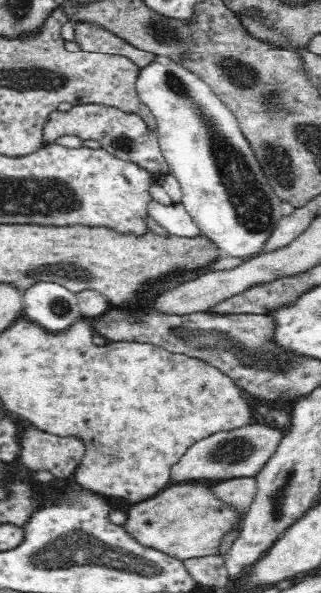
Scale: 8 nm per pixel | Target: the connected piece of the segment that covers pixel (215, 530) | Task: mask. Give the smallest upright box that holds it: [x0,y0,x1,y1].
[121,483,241,560]

